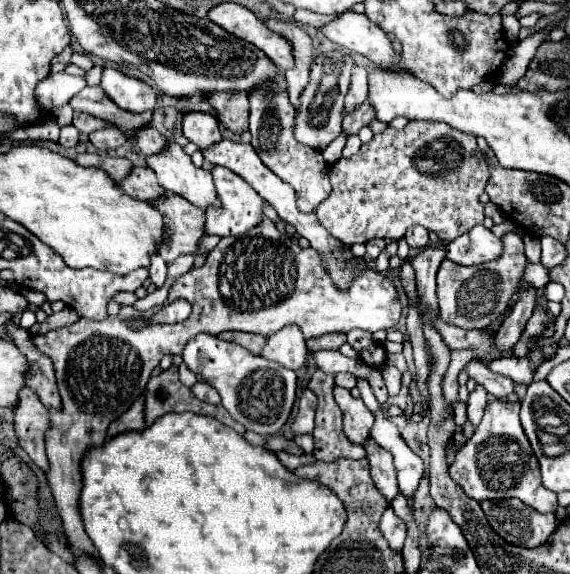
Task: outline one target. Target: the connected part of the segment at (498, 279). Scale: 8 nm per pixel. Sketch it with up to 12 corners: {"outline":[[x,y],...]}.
{"outline":[[522,236],[496,262],[440,264],[440,318],[464,330],[506,312],[524,274]]}

